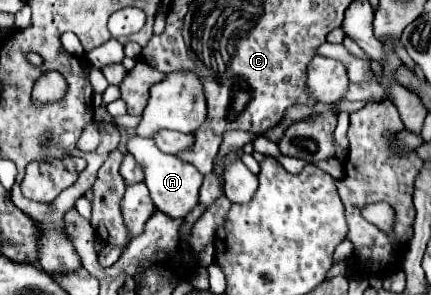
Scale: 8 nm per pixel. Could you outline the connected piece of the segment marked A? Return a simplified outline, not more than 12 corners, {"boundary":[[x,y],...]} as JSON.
{"boundary":[[129,137],[159,211],[185,217],[203,175],[153,139]]}

